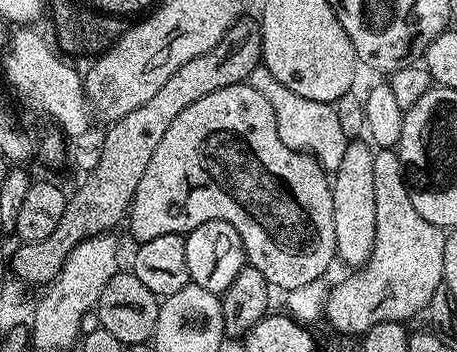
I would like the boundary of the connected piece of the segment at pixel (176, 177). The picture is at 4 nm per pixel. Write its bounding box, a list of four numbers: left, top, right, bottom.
[128,83,336,291]

